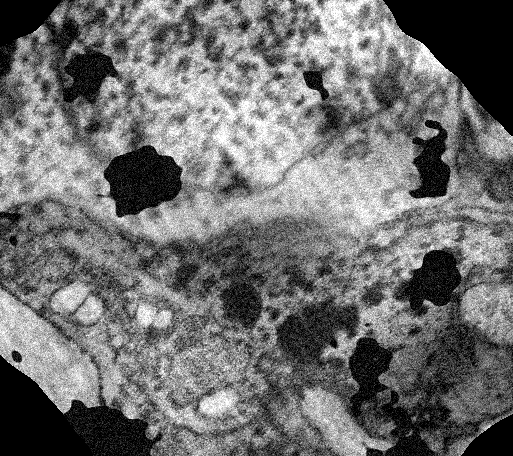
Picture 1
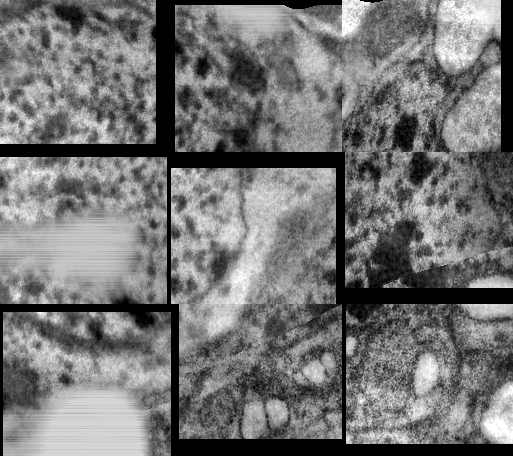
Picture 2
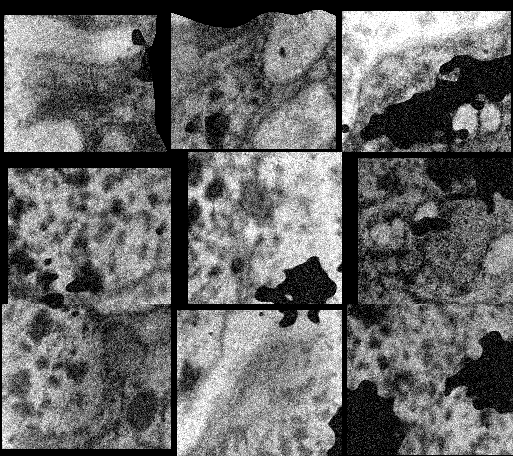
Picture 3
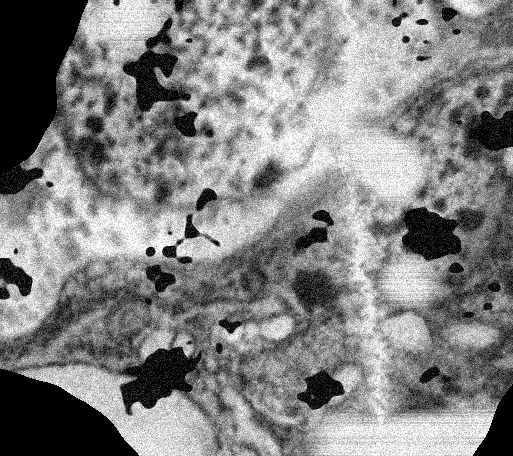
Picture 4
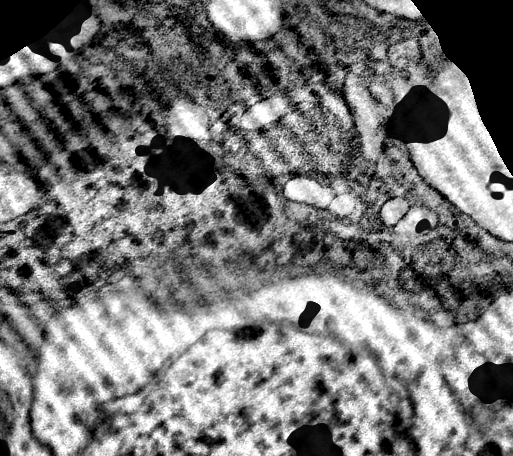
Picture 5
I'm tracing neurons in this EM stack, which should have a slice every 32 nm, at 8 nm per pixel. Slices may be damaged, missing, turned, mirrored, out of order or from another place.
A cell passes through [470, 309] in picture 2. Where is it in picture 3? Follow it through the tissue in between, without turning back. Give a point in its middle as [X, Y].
[57, 37]

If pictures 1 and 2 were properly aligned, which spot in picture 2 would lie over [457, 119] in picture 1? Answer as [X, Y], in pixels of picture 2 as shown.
[318, 41]

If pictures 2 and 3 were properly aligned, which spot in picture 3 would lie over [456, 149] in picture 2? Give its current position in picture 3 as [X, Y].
[100, 306]

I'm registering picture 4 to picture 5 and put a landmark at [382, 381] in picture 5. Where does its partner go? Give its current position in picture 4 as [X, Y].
[126, 184]

